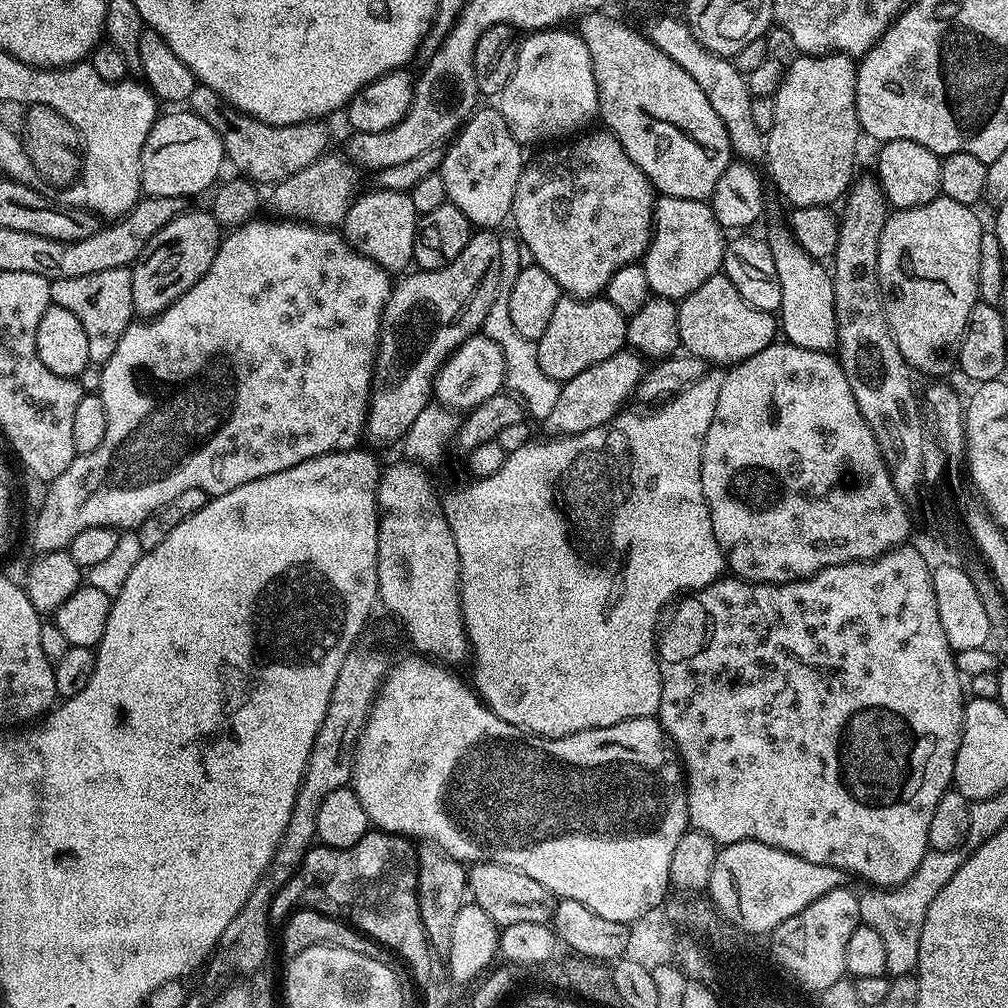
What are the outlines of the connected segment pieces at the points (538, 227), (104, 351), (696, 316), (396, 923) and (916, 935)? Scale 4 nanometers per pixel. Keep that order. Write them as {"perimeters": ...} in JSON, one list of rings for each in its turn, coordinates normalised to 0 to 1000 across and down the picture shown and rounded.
{"perimeters":[[[[594,129],[595,131],[587,130],[580,130],[578,133],[557,142],[560,143],[557,147],[541,146],[539,149],[536,149],[541,149],[541,151],[534,152],[529,159],[527,156],[521,162],[518,173],[514,177],[514,185],[510,188],[510,200],[508,201],[508,212],[506,215],[507,221],[512,221],[511,233],[522,247],[523,253],[525,250],[532,257],[529,258],[531,265],[542,268],[542,272],[546,272],[546,276],[550,276],[550,280],[554,280],[557,291],[569,294],[573,298],[585,298],[594,295],[598,291],[599,285],[605,280],[605,276],[609,276],[609,272],[613,268],[617,268],[617,264],[632,261],[639,251],[643,249],[643,242],[647,239],[649,207],[653,197],[647,183],[641,177],[641,173],[637,173],[637,169],[623,156],[621,149],[617,149],[617,145],[610,133],[602,129]]],[[[114,266],[97,268],[97,272],[81,272],[81,276],[58,276],[50,281],[52,301],[62,304],[62,308],[69,308],[69,312],[81,319],[81,327],[85,327],[85,340],[89,346],[88,362],[102,363],[109,351],[113,351],[121,331],[125,331],[133,319],[130,276],[127,266]]],[[[717,272],[700,276],[688,292],[673,302],[673,331],[678,348],[696,355],[706,363],[734,361],[740,355],[760,347],[772,333],[772,317],[767,311],[752,308],[728,288],[728,280]]],[[[367,823],[352,839],[341,841],[337,861],[333,861],[333,853],[325,853],[325,865],[329,865],[325,885],[329,885],[333,893],[345,889],[345,897],[350,898],[348,916],[361,928],[375,929],[406,948],[413,976],[431,963],[431,945],[425,938],[419,907],[415,907],[413,880],[416,858],[414,838],[406,830],[376,823]]],[[[959,840],[947,841],[946,843],[935,843],[934,845],[921,844],[915,851],[915,855],[909,863],[894,877],[888,877],[885,881],[862,880],[862,885],[854,884],[853,911],[861,917],[870,927],[875,930],[875,936],[879,941],[879,965],[882,969],[899,968],[908,965],[911,954],[911,935],[915,935],[915,915],[919,915],[919,903],[923,903],[923,895],[931,891],[931,883],[950,867],[954,855],[962,848]]]]}

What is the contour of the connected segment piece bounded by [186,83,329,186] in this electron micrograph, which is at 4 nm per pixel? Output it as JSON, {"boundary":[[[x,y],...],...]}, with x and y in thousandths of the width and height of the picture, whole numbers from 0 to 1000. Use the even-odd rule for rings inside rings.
{"boundary":[[[195,82],[194,87],[188,89],[185,107],[200,117],[200,121],[205,121],[212,133],[216,133],[225,162],[231,163],[238,170],[235,172],[239,176],[258,185],[277,183],[289,174],[296,173],[298,169],[303,169],[304,165],[308,165],[326,150],[325,127],[321,124],[324,122],[305,119],[299,123],[265,123],[230,106],[203,83]]]}

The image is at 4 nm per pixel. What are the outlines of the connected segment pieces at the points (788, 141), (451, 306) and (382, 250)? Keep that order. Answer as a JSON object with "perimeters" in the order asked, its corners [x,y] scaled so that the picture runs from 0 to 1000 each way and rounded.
{"perimeters":[[[[794,54],[789,57],[791,60],[781,64],[778,80],[774,82],[768,96],[768,125],[764,125],[764,129],[760,132],[762,141],[762,154],[760,156],[760,164],[762,163],[762,171],[766,174],[766,179],[770,182],[770,187],[783,198],[786,206],[799,206],[800,204],[825,204],[840,191],[845,186],[847,172],[849,167],[849,146],[855,140],[855,132],[853,122],[851,121],[851,113],[849,112],[849,68],[850,61],[843,56],[834,56],[832,54],[822,54],[819,56],[803,56]]],[[[472,228],[464,237],[462,248],[458,248],[450,260],[438,264],[438,268],[409,268],[397,276],[402,278],[392,279],[389,291],[381,300],[381,310],[377,313],[377,336],[373,339],[369,383],[365,387],[359,428],[363,437],[369,440],[400,438],[407,423],[411,423],[411,415],[415,415],[415,411],[419,411],[421,404],[430,396],[433,373],[438,362],[454,343],[458,343],[458,339],[479,326],[482,312],[486,312],[486,304],[492,298],[492,289],[496,287],[497,264],[496,234],[488,228]]],[[[382,187],[368,189],[363,194],[354,193],[348,199],[339,221],[339,233],[351,249],[369,258],[382,270],[400,271],[410,261],[411,232],[415,217],[411,200],[403,190],[392,190]]]]}

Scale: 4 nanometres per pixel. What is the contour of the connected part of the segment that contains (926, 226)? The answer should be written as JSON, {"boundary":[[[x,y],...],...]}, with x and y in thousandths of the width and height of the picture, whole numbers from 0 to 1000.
{"boundary":[[[934,192],[919,200],[919,204],[886,209],[871,240],[873,292],[887,339],[891,339],[891,347],[895,347],[895,355],[899,355],[901,364],[925,373],[921,375],[939,374],[937,372],[946,365],[962,308],[966,308],[970,301],[970,251],[974,249],[977,227],[964,209],[961,203],[946,200]]]}

